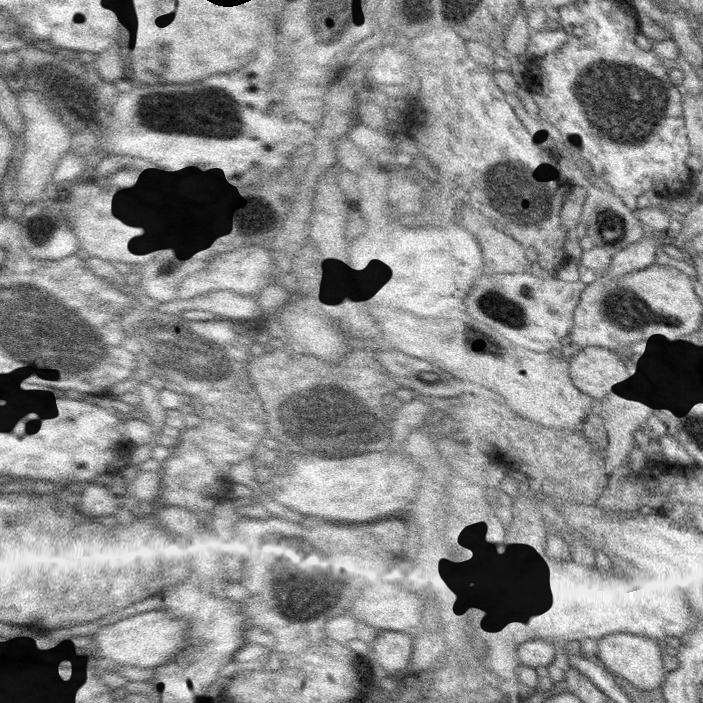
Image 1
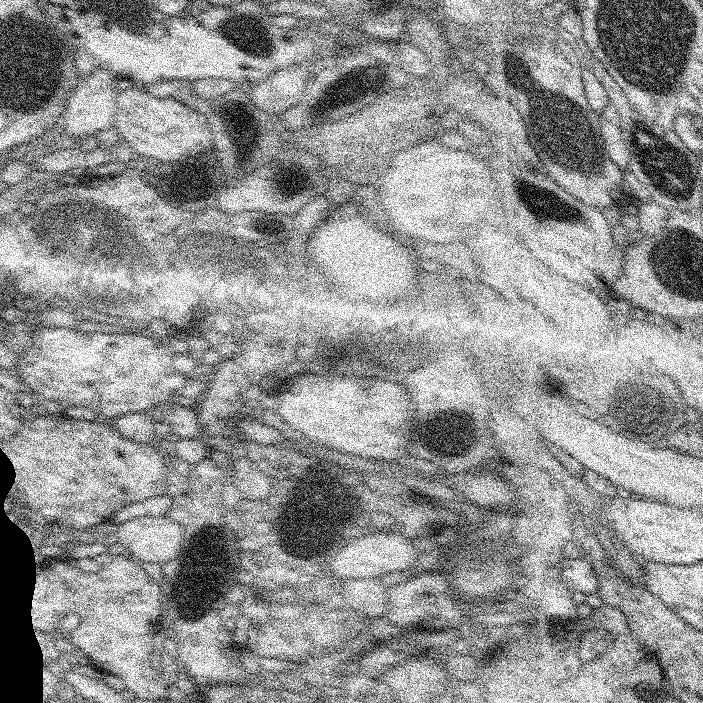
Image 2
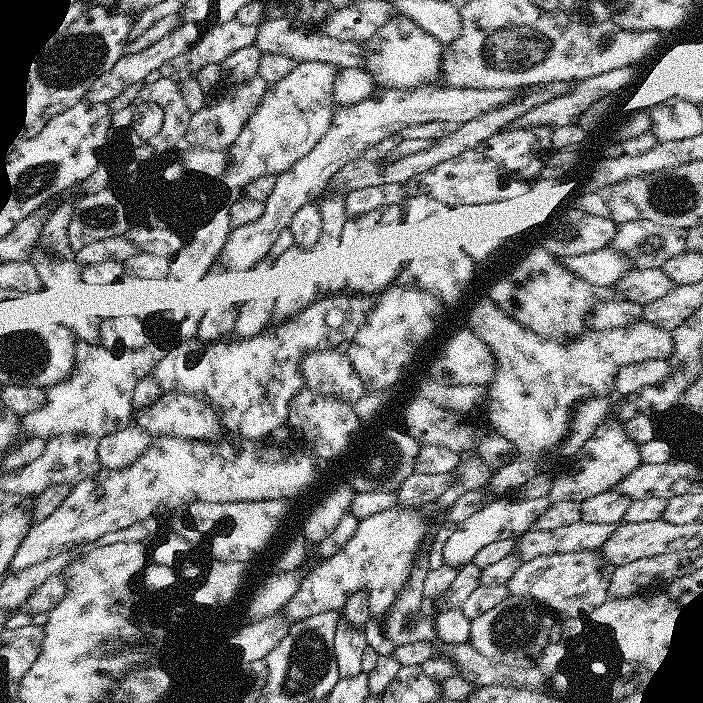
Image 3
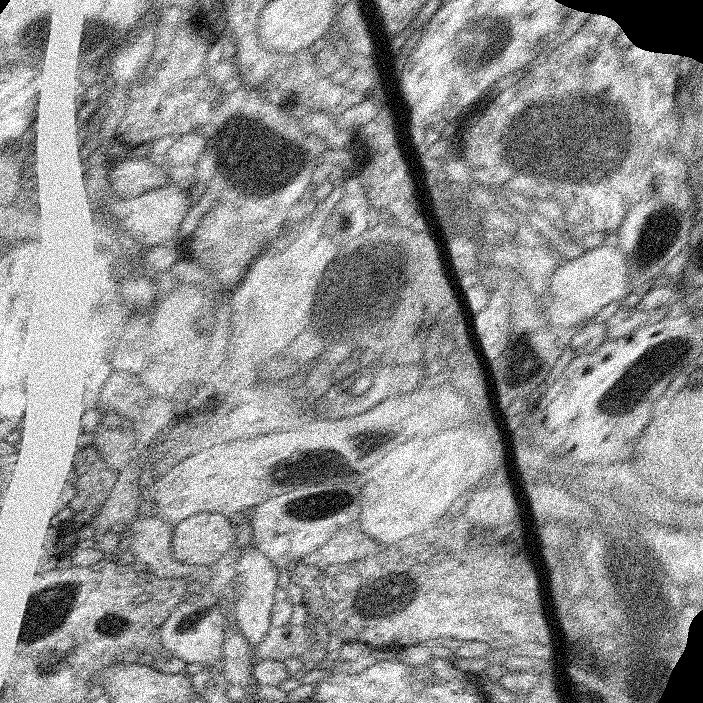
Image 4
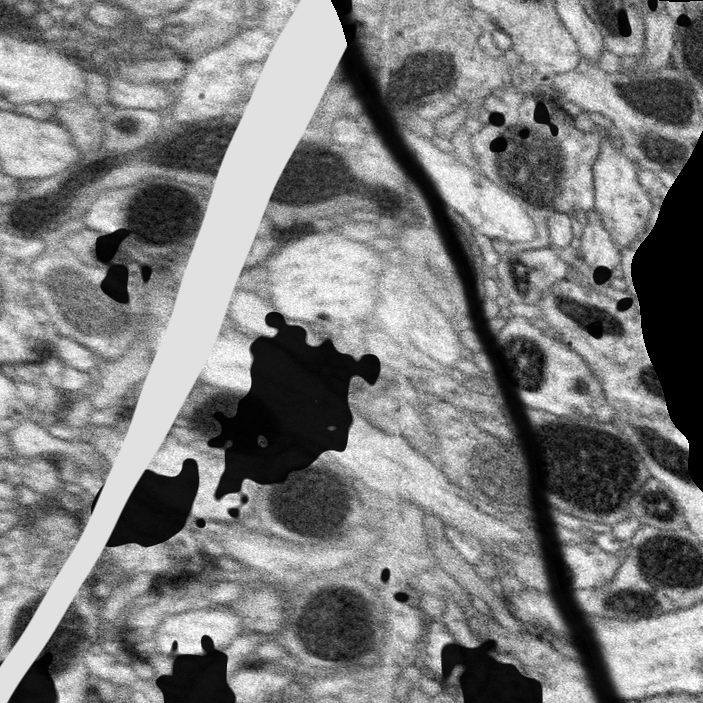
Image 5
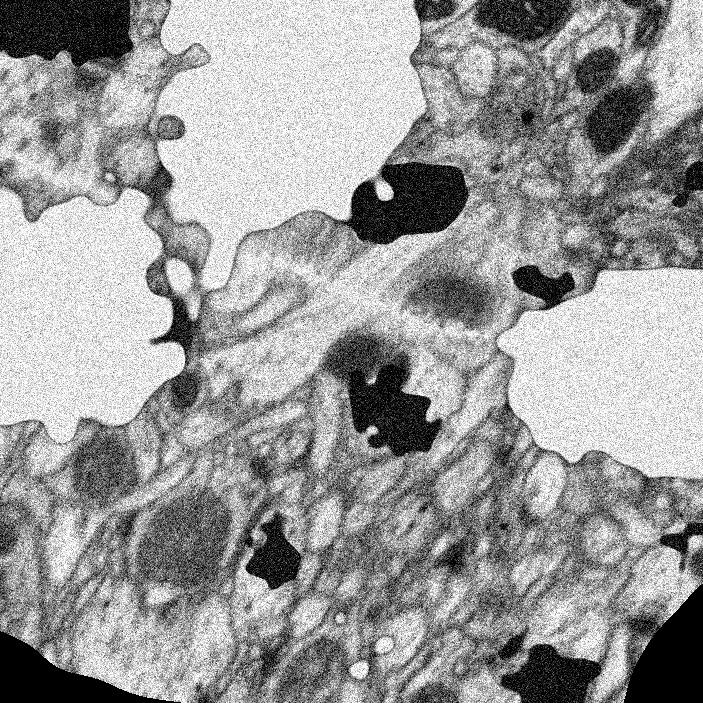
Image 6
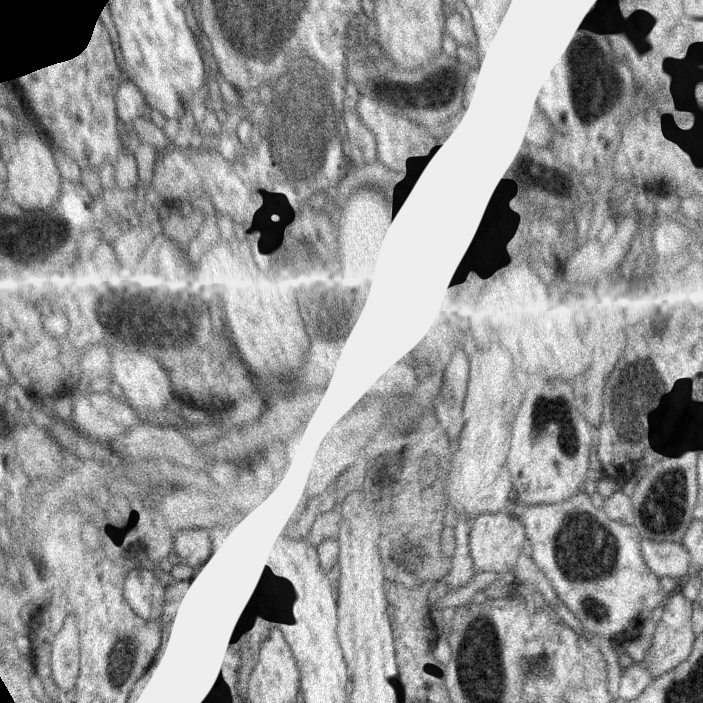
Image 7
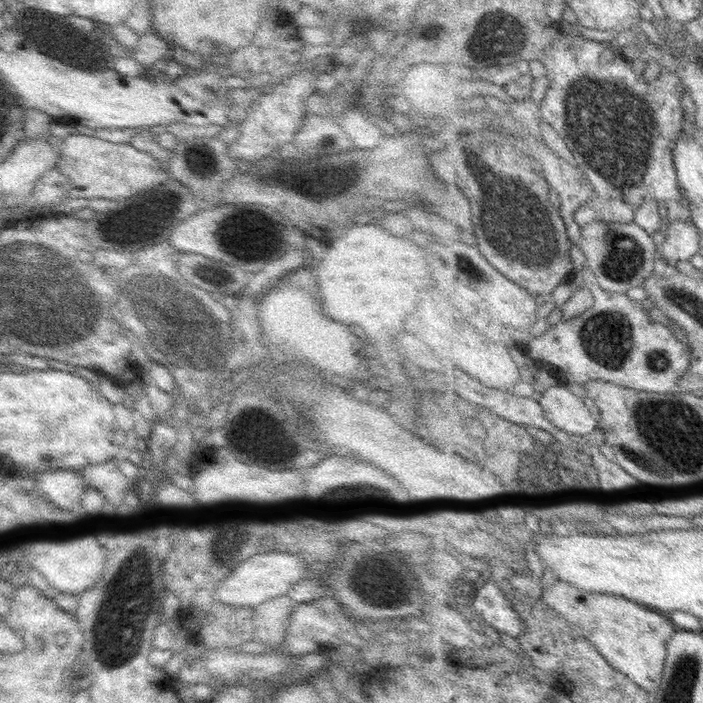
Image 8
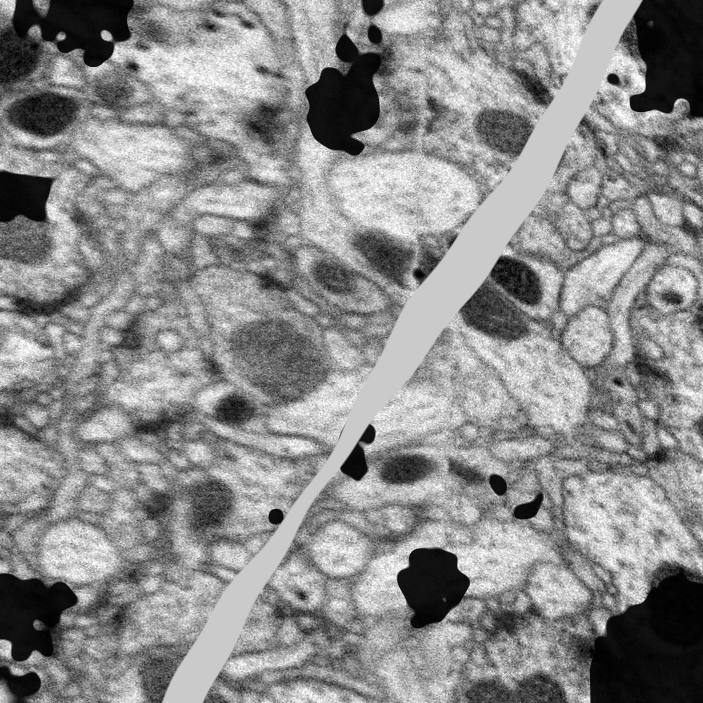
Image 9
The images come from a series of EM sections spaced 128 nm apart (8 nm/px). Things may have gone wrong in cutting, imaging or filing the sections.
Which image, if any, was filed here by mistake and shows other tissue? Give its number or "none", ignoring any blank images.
3

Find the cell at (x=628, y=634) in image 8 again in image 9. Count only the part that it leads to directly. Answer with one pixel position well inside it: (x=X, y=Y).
(x=556, y=592)

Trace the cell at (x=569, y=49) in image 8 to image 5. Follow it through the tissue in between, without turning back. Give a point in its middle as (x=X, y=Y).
(x=526, y=143)

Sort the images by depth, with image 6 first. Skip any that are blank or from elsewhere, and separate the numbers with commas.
6, 5, 8, 2, 7, 1, 4, 9

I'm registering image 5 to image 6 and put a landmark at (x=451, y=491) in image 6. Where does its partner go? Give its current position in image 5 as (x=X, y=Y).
(x=125, y=550)

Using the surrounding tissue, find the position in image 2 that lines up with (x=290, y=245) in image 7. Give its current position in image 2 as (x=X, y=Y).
(x=337, y=328)

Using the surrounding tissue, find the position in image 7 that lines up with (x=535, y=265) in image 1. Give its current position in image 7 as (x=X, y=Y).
(x=595, y=449)

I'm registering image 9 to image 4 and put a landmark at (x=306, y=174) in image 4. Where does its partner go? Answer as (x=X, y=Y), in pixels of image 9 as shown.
(x=207, y=461)

